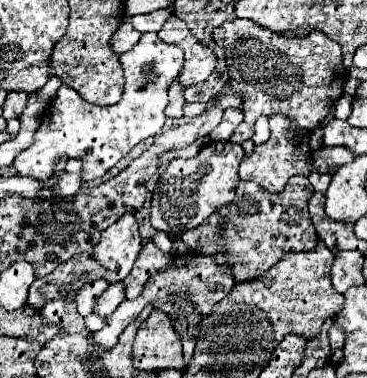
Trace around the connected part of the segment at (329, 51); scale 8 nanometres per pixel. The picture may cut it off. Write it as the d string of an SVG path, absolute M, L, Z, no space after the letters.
M234 20L214 30L214 40L226 50L226 64L230 70L232 88L244 98L244 122L238 124L230 142L242 144L254 134L258 116L286 114L298 128L314 130L326 114L330 114L336 100L342 96L342 82L348 70L342 64L342 50L322 32L310 32L306 38L284 38L250 20Z

